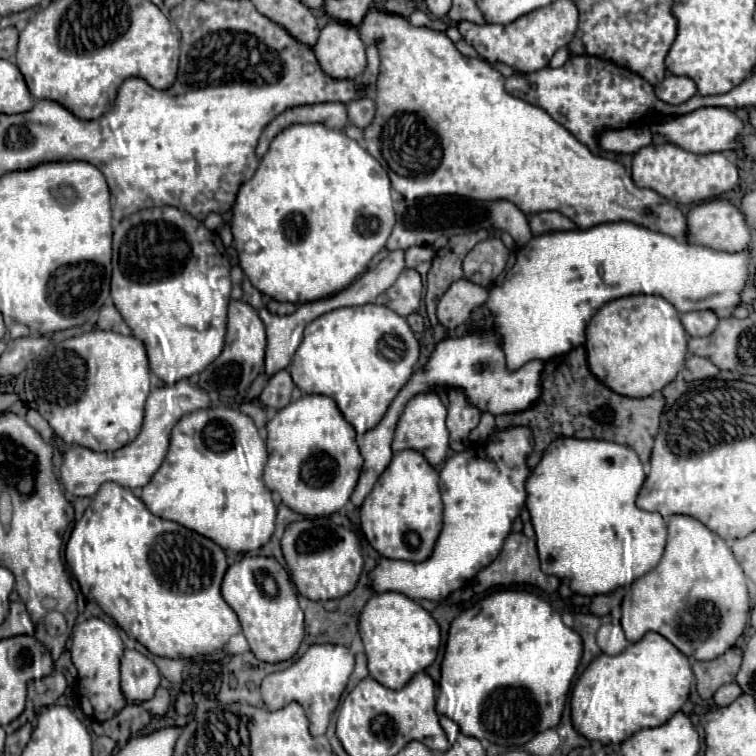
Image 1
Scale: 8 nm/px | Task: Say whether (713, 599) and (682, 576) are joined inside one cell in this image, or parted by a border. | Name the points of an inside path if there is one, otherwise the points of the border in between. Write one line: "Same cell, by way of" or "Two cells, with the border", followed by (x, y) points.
Same cell, by way of (713, 597), (687, 598)

